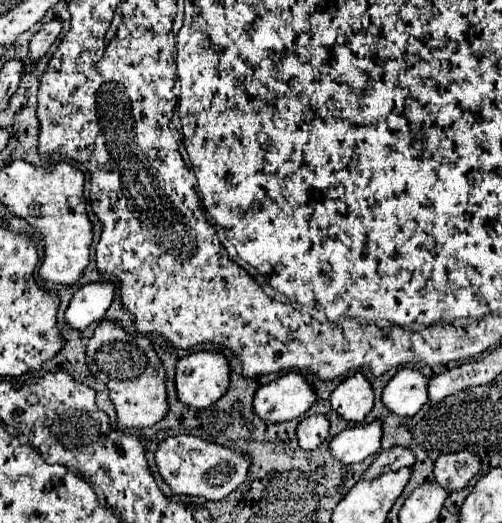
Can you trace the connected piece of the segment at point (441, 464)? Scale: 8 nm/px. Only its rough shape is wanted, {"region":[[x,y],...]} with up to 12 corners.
{"region":[[470,450],[442,454],[434,478],[462,490],[482,460]]}

